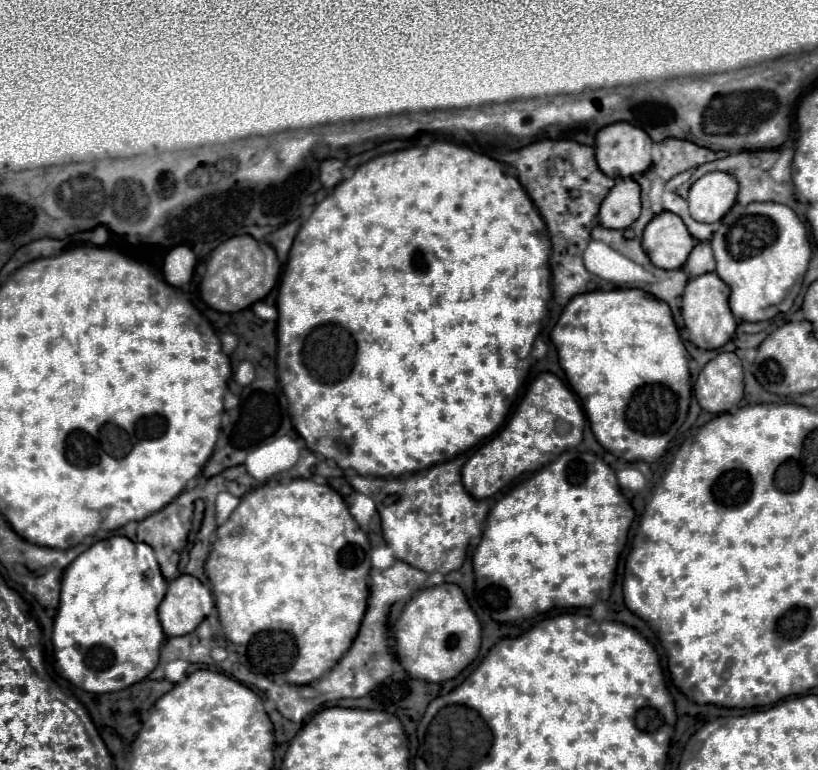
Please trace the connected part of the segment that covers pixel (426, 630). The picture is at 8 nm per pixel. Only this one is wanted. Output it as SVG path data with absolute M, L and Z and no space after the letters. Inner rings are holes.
M443 583L421 589L405 605L395 625L395 655L411 677L423 681L447 681L457 677L479 653L481 625L461 587Z

